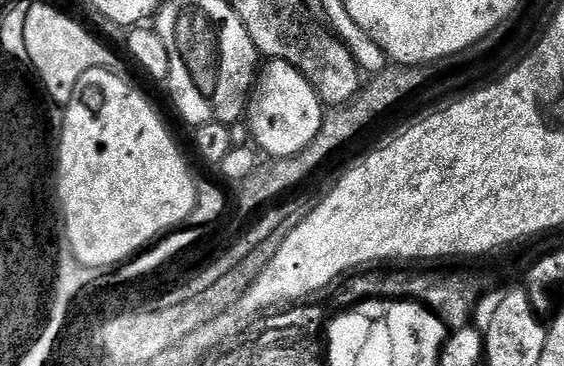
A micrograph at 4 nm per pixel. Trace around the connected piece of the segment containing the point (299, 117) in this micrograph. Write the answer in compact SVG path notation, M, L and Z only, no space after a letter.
M269 60L266 65L260 69L247 109L252 143L261 152L265 151L269 158L298 156L311 141L317 139L323 123L322 102L317 91L295 66L282 60Z

